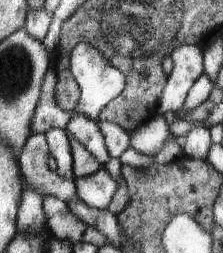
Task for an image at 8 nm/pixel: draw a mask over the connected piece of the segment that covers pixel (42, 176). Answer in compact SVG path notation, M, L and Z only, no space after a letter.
M31 133L17 158L22 177L42 198L52 196L64 202L78 202L74 179L66 180L50 171L46 164L48 150L45 134Z

